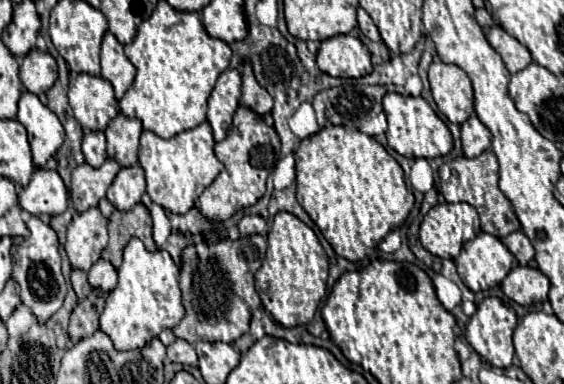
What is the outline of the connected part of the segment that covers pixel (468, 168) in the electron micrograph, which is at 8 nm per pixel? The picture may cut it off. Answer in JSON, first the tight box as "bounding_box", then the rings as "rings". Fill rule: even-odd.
{"bounding_box":[440,149,520,239],"rings":[[[490,149],[478,155],[476,159],[458,157],[450,163],[444,163],[440,167],[440,193],[448,203],[470,203],[480,215],[484,233],[490,233],[498,239],[506,239],[510,233],[520,231],[520,221],[514,215],[510,201],[498,189],[498,161]]]}

